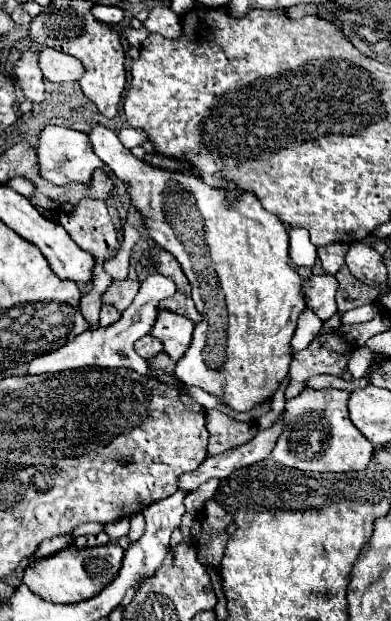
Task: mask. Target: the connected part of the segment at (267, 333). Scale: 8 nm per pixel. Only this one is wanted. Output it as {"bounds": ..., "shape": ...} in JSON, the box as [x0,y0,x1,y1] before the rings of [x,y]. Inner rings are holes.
{"bounds":[88,124,306,412],"shape":[[[94,124],[92,130],[88,132],[88,138],[90,138],[90,144],[92,144],[92,150],[94,154],[106,164],[112,168],[112,172],[126,180],[130,184],[130,196],[132,196],[132,204],[138,208],[138,212],[144,214],[144,226],[148,228],[148,234],[152,236],[152,240],[162,246],[166,252],[170,252],[182,266],[186,278],[190,280],[192,284],[192,298],[196,300],[196,308],[198,312],[204,316],[204,320],[200,324],[196,324],[194,328],[194,336],[192,336],[192,342],[190,342],[190,348],[188,352],[182,356],[182,360],[178,362],[176,366],[176,378],[186,384],[186,386],[198,386],[202,388],[204,392],[208,394],[214,394],[218,396],[228,408],[236,410],[236,412],[248,412],[260,404],[264,404],[266,400],[270,400],[276,392],[276,388],[280,386],[280,382],[286,378],[288,374],[288,366],[290,366],[290,360],[292,360],[292,346],[290,346],[290,340],[294,336],[294,330],[296,330],[296,324],[298,324],[298,316],[302,314],[302,310],[306,308],[304,304],[304,296],[300,292],[300,286],[302,286],[302,278],[296,274],[296,270],[292,268],[292,262],[288,258],[288,232],[286,232],[286,226],[276,218],[272,216],[270,212],[266,212],[262,208],[262,204],[256,200],[254,194],[250,192],[242,192],[240,198],[238,194],[224,194],[224,192],[216,192],[214,188],[206,186],[198,176],[190,176],[190,174],[184,174],[184,172],[166,172],[166,170],[156,170],[156,168],[150,168],[148,164],[144,164],[142,160],[134,158],[132,152],[128,148],[124,148],[118,140],[118,136],[106,128],[106,126],[100,126],[100,124]]]}

